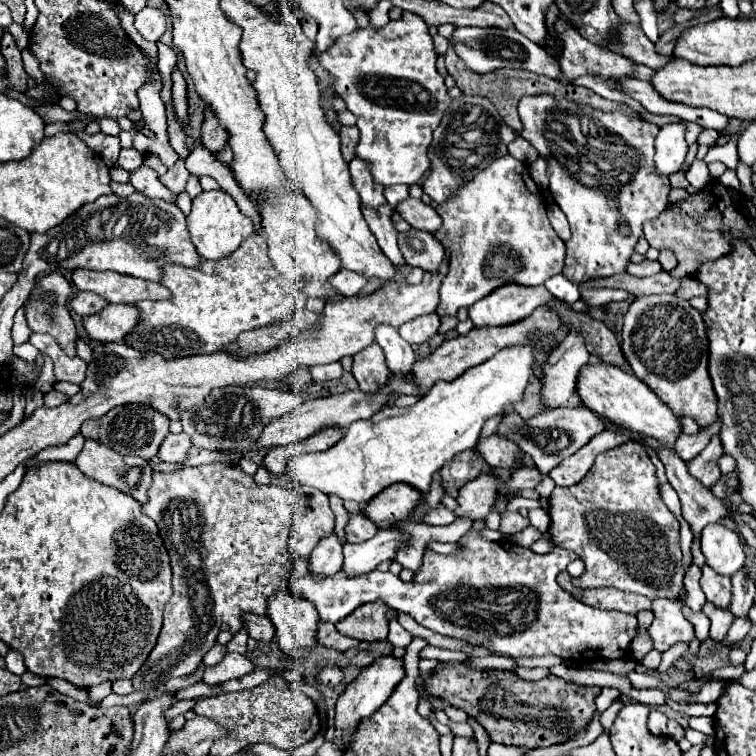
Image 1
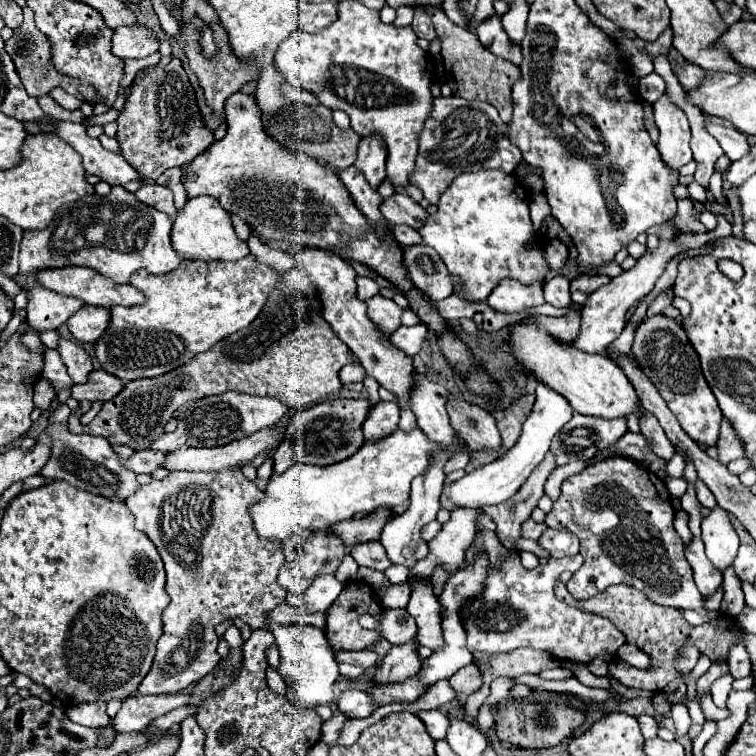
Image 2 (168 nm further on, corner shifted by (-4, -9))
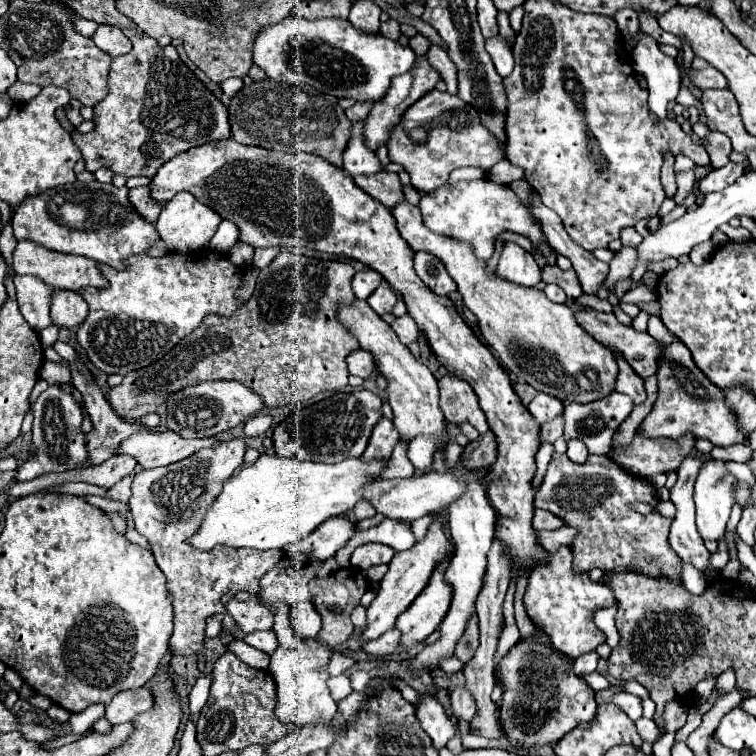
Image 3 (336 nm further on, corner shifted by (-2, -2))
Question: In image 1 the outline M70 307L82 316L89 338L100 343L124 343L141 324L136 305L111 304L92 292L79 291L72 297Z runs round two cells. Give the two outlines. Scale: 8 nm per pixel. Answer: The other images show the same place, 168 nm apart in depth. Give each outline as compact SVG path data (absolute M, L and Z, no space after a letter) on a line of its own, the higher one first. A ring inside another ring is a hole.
M79 291L70 302L71 311L84 317L98 315L108 307L109 302L92 292Z
M108 304L98 315L83 319L89 338L100 343L124 343L141 324L141 312L136 305Z

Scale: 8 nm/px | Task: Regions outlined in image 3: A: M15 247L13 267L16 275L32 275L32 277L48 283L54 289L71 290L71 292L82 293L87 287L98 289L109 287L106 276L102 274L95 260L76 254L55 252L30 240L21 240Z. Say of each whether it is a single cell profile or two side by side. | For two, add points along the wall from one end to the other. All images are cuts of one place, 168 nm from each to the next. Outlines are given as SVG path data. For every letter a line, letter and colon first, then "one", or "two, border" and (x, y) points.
A: one

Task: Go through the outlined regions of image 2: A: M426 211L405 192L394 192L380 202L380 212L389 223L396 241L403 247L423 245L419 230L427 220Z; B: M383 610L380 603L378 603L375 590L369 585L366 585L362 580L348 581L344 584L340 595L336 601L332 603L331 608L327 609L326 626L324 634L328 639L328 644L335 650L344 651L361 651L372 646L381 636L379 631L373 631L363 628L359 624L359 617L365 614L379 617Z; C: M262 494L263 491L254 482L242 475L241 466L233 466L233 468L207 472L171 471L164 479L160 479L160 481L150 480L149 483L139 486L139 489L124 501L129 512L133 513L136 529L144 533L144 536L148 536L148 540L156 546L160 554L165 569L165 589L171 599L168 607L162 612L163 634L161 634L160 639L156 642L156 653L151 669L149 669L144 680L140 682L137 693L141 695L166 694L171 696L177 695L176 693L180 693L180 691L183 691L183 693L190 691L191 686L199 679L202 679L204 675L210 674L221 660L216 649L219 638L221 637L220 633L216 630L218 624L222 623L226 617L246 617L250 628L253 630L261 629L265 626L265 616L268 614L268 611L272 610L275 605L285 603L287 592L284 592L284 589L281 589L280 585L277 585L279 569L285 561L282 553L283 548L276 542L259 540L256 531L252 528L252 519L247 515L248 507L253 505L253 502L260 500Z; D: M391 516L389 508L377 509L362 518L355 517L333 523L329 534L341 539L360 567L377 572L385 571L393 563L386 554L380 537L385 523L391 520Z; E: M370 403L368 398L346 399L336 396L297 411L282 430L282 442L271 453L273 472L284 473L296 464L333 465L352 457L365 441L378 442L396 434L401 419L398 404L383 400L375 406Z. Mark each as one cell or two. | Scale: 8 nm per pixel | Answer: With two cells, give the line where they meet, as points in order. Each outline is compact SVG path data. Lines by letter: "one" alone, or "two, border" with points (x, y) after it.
A: two, border (390, 227), (394, 224), (403, 223), (418, 230)
B: one
C: one
D: two, border (379, 540), (367, 540), (363, 543), (354, 544), (348, 549)
E: two, border (372, 406), (362, 423), (365, 440)

